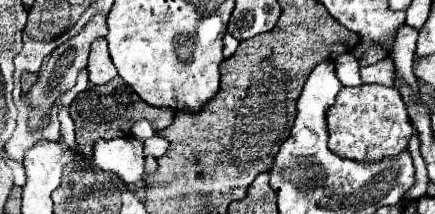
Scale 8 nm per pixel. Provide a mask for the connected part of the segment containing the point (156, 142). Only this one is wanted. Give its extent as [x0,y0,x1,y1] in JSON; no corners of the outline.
[143,135,169,158]

